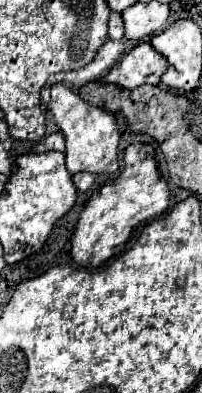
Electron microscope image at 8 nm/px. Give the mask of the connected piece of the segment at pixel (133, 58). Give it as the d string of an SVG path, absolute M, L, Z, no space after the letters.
M139 42L105 74L105 82L119 84L123 88L159 84L159 78L165 74L167 66L165 56L155 52L149 42Z

